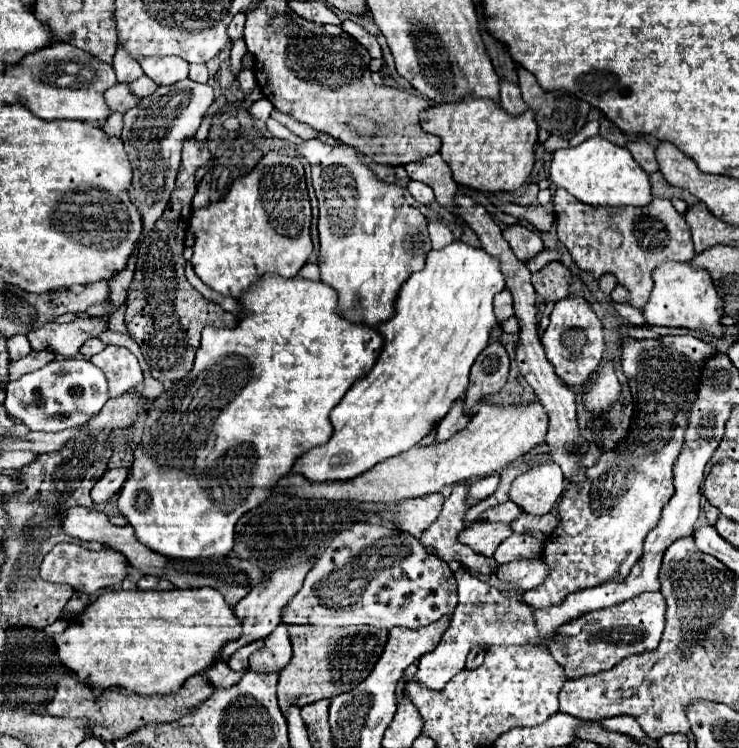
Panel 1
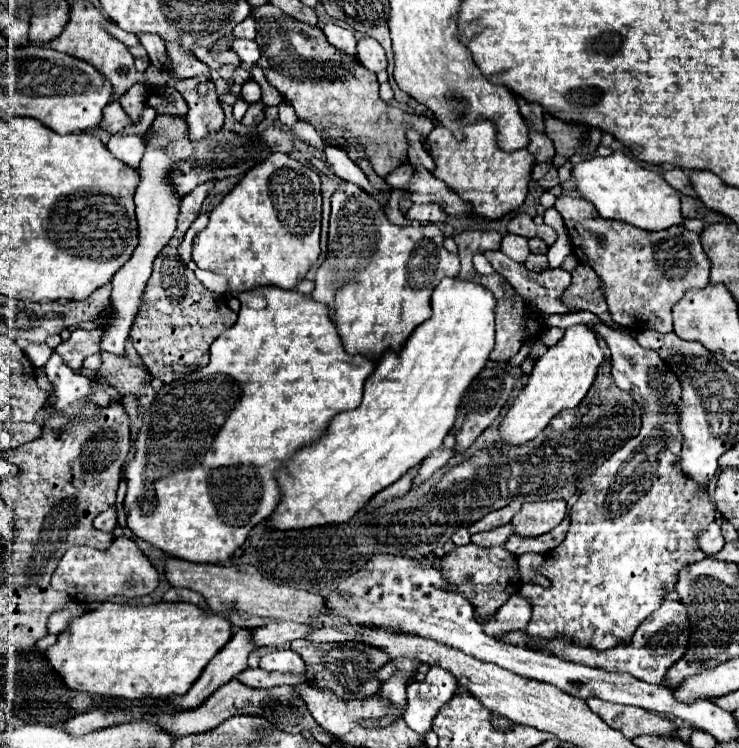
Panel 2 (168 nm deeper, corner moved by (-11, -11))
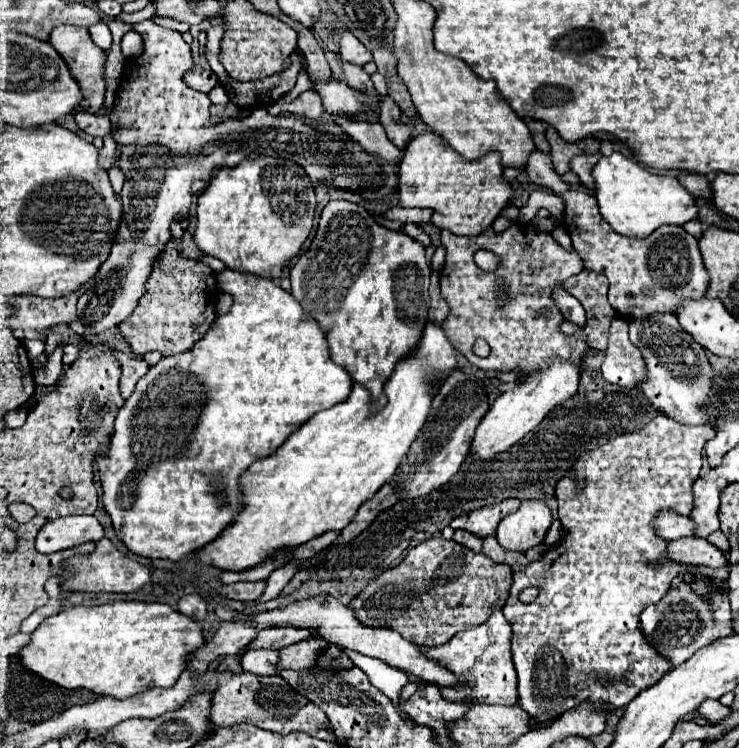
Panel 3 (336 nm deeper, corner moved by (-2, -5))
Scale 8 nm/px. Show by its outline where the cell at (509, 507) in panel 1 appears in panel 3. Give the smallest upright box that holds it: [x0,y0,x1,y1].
[453,530,481,552]

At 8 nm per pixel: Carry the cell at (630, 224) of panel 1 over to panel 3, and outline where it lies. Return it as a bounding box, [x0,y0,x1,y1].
[561,190,709,320]

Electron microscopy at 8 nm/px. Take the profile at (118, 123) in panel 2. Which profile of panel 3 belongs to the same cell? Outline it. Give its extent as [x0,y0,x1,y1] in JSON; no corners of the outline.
[75,112,111,136]

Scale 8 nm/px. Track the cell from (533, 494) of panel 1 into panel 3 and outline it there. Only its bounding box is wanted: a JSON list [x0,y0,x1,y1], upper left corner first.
[497,500,553,552]

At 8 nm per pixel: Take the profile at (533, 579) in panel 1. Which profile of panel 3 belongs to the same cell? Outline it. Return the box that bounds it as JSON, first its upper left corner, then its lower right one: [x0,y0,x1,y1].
[421,610,517,706]

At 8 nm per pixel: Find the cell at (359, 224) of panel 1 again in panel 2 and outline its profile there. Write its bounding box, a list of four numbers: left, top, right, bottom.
[310,180,460,360]

